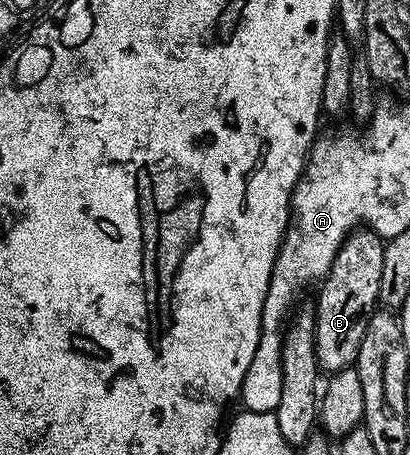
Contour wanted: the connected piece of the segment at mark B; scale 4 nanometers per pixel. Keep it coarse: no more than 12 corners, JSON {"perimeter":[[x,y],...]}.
{"perimeter":[[351,230],[319,289],[320,370],[352,368],[379,305],[384,238]]}

